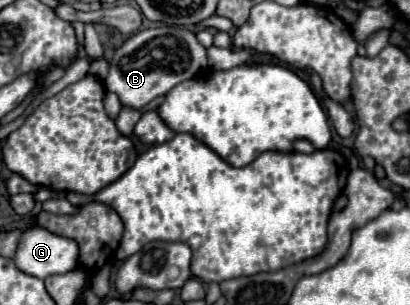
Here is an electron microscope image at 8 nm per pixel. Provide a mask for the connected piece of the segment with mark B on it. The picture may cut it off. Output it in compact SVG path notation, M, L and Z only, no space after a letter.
M158 25L134 33L134 37L116 49L110 61L110 73L104 79L104 87L116 93L124 107L142 109L156 97L166 95L178 83L200 75L206 67L206 49L198 43L190 29Z

